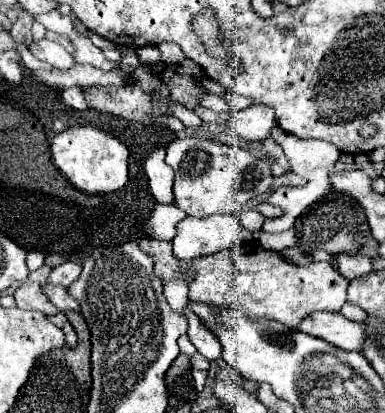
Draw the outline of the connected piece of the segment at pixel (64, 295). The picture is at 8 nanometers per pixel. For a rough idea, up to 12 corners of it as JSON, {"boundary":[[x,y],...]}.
{"boundary":[[44,286],[52,304],[60,312],[80,312],[80,304],[66,288]]}

